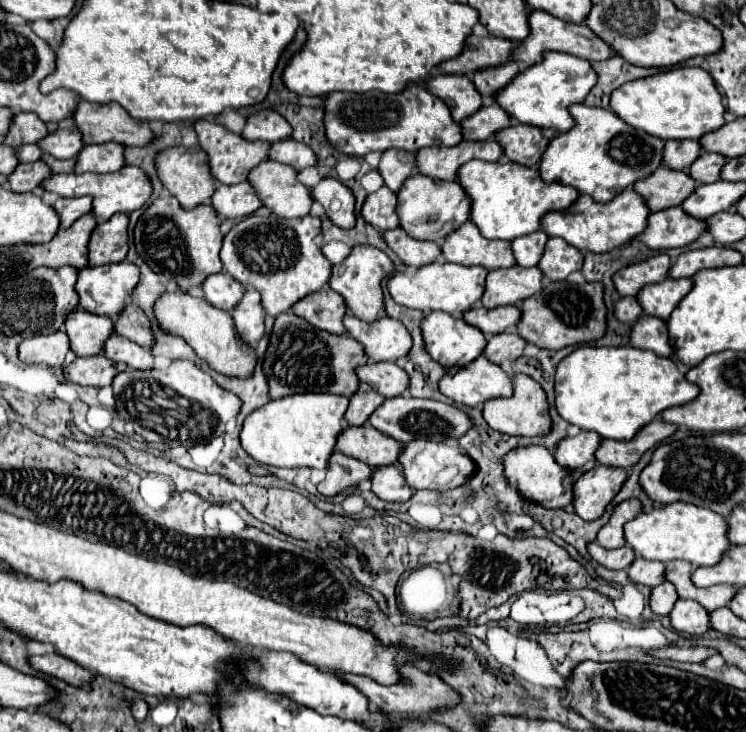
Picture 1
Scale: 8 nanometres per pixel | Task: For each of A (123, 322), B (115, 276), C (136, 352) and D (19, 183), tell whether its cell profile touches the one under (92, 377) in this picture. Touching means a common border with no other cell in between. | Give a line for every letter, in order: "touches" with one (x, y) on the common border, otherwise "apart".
A: apart
B: apart
C: touches (108, 358)
D: apart

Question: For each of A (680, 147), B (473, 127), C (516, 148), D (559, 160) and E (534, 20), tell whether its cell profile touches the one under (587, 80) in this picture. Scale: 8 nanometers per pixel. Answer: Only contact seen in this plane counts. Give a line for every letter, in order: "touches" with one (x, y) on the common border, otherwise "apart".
A: apart
B: touches (502, 109)
C: touches (526, 124)
D: touches (571, 116)
E: touches (556, 51)

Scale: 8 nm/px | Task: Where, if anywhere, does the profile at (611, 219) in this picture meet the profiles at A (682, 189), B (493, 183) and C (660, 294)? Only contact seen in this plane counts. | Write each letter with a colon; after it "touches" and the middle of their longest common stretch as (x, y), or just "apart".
A: touches (641, 197)
B: touches (557, 210)
C: apart

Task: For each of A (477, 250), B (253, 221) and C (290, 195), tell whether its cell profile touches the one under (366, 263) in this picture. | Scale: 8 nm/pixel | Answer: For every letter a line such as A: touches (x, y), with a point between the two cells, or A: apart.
A: apart
B: touches (330, 275)
C: apart

